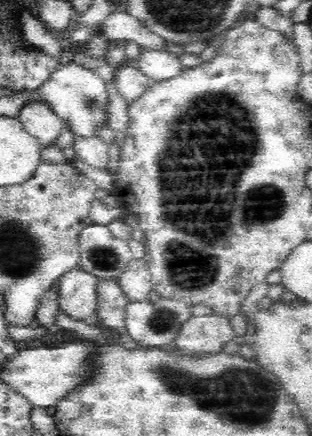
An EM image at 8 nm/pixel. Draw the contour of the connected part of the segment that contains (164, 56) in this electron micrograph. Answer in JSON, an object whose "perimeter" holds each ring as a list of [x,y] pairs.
{"perimeter":[[[142,50],[140,57],[138,57],[135,66],[148,77],[153,79],[153,82],[164,81],[165,79],[172,79],[182,73],[184,66],[180,62],[180,56],[172,54],[166,50]]]}

